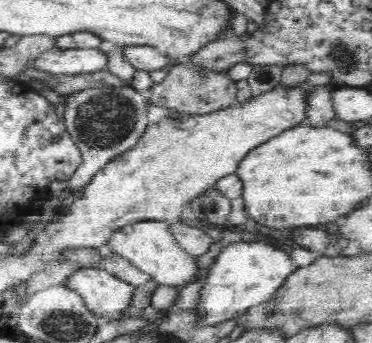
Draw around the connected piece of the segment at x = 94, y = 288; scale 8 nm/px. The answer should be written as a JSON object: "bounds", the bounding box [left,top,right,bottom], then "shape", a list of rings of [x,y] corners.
{"bounds":[66,268,137,322],"shape":[[[80,268],[66,281],[78,291],[84,303],[102,322],[122,321],[134,305],[137,285],[100,268]]]}

